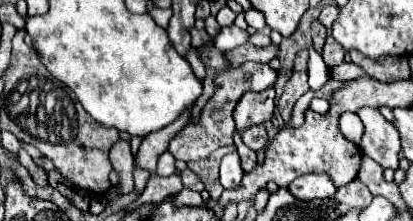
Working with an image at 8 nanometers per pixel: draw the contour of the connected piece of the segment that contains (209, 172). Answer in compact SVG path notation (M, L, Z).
M224 146L224 148L216 150L212 156L208 156L206 160L188 162L188 168L194 170L194 172L200 176L200 180L204 182L204 186L206 186L206 190L210 192L210 198L212 198L212 200L218 200L220 194L224 192L224 188L222 188L220 182L218 182L218 166L220 166L220 158L222 158L224 154L228 154L228 152L232 152L232 150L234 150L234 146Z

